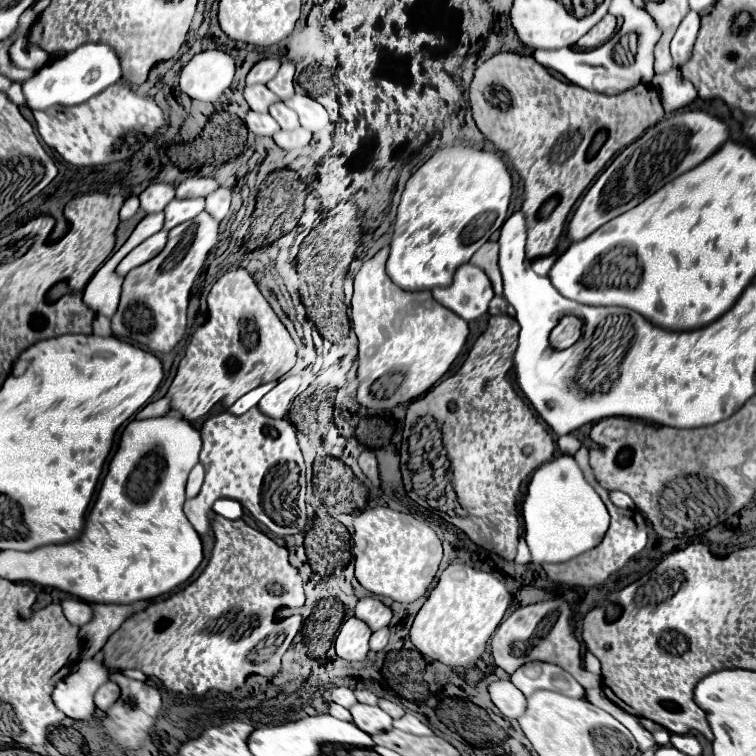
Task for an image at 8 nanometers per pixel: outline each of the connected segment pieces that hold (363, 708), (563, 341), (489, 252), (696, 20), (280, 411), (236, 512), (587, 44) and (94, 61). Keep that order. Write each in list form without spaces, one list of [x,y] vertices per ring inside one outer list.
[[[356,703],[350,707],[350,713],[352,713],[352,721],[356,723],[356,727],[368,735],[376,735],[376,733],[392,729],[390,715],[384,713],[380,707]]]
[[[562,317],[550,333],[552,349],[566,349],[578,341],[582,333],[582,321],[578,317]]]
[[[488,241],[484,243],[476,253],[474,257],[470,259],[472,265],[480,267],[486,271],[488,279],[492,281],[492,287],[496,293],[502,293],[502,277],[500,277],[500,269],[498,269],[498,243],[494,241]]]
[[[690,11],[680,23],[680,27],[676,29],[672,43],[670,43],[670,55],[672,55],[676,69],[680,69],[690,59],[698,27],[700,27],[700,15],[696,11]]]
[[[284,379],[280,381],[272,391],[268,391],[260,403],[258,403],[258,409],[268,415],[268,417],[274,417],[274,419],[282,419],[286,417],[286,413],[290,411],[290,405],[294,401],[294,397],[298,395],[300,391],[300,385],[294,383],[294,379]]]
[[[218,499],[214,505],[212,505],[214,513],[216,515],[222,515],[226,519],[240,519],[242,517],[242,505],[234,499]]]
[[[606,15],[596,27],[592,27],[584,37],[580,37],[580,41],[576,43],[580,49],[594,49],[602,43],[606,43],[610,39],[610,35],[616,29],[616,17],[614,15]]]
[[[84,43],[72,53],[46,63],[32,77],[20,81],[20,85],[30,109],[48,109],[52,105],[82,105],[96,93],[102,93],[106,87],[118,83],[120,77],[120,59],[114,49],[104,43]]]

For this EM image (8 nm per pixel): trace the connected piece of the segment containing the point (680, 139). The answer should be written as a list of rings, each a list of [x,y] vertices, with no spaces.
[[[684,111],[672,113],[654,127],[650,127],[640,139],[628,145],[596,179],[596,183],[586,191],[580,205],[576,207],[568,223],[568,239],[580,241],[594,233],[600,225],[626,213],[628,209],[642,203],[662,185],[674,177],[694,169],[710,155],[714,155],[730,139],[728,127],[714,115],[704,111]]]

